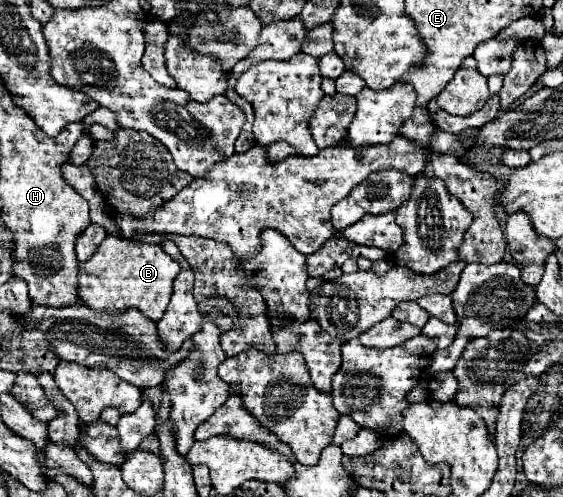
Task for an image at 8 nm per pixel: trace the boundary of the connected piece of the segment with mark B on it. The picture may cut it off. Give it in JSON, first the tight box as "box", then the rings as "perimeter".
{"box":[79,236,179,322],"perimeter":[[[107,236],[93,258],[79,264],[79,298],[93,310],[121,314],[129,308],[137,308],[145,318],[159,322],[171,300],[173,280],[179,272],[179,262],[173,260],[161,244],[129,242]]]}

